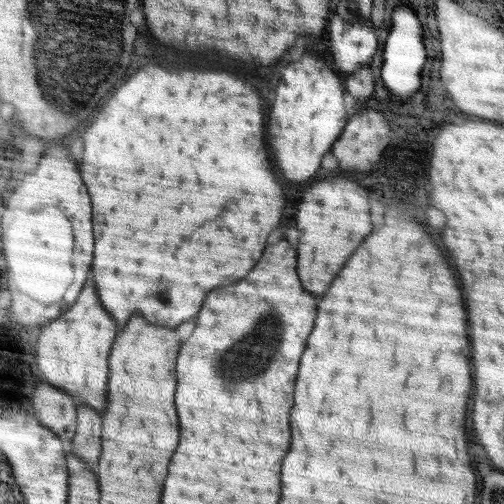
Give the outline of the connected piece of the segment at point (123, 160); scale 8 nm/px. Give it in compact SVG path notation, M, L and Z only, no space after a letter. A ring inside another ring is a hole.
M146 66L138 70L122 88L118 88L108 104L104 104L102 112L96 116L96 122L84 132L84 156L80 172L84 172L84 184L88 184L88 192L92 192L92 204L96 204L96 212L92 212L92 220L96 220L96 268L92 268L92 274L96 288L100 288L100 300L104 300L104 308L108 308L112 316L116 314L116 322L120 326L124 326L122 320L128 322L132 312L142 314L146 320L152 320L152 324L168 328L176 328L186 320L196 320L200 306L212 290L244 280L252 266L260 262L262 250L268 248L268 240L272 240L272 236L276 236L276 228L284 224L284 208L288 208L288 184L284 184L284 176L280 176L278 168L274 166L272 150L268 148L266 140L266 128L268 112L264 112L264 96L260 96L260 88L256 88L248 76L228 70L190 74L184 70Z

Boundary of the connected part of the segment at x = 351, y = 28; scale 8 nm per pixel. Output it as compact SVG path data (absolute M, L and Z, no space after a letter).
M337 14L330 22L330 54L335 67L350 75L363 64L371 64L378 46L371 20L346 22Z

